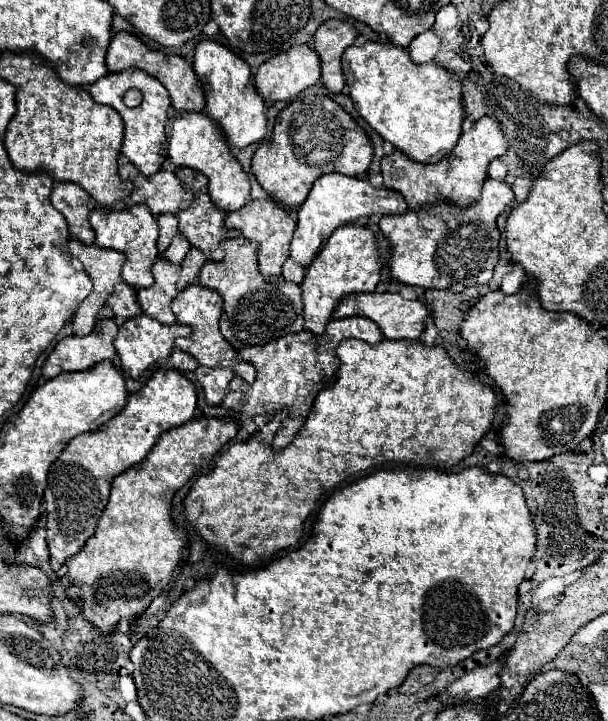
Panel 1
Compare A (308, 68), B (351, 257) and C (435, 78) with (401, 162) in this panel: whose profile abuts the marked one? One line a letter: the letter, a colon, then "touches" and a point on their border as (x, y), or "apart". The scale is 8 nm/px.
A: apart
B: apart
C: touches (413, 160)

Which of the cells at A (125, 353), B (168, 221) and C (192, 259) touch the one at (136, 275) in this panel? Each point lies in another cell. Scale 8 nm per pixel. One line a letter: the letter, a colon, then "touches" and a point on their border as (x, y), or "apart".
A: apart
B: touches (157, 236)
C: apart

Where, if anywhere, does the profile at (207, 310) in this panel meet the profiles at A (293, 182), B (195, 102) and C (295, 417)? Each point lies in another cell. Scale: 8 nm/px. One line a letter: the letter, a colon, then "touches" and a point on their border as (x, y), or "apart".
A: apart
B: apart
C: touches (249, 363)

